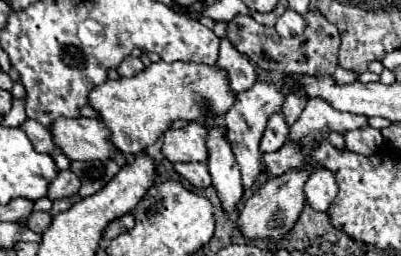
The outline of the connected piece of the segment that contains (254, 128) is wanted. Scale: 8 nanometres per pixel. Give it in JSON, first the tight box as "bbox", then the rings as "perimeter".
{"bbox":[225,81,285,189],"perimeter":[[[257,81],[249,91],[237,93],[237,101],[235,105],[225,113],[225,125],[229,131],[229,143],[231,143],[231,151],[241,167],[241,175],[243,175],[243,187],[251,189],[255,185],[257,175],[261,173],[261,161],[259,161],[259,141],[261,135],[265,131],[265,125],[269,121],[269,117],[273,113],[279,113],[285,101],[285,93],[283,93],[283,85],[281,83],[269,83],[269,81]]]}

